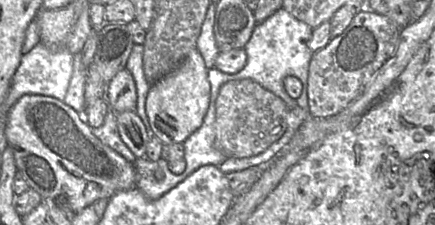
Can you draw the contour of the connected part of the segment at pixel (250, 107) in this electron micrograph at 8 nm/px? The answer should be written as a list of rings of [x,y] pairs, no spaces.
[[[251,79],[224,83],[216,98],[214,147],[227,158],[252,157],[279,140],[287,129],[289,108],[284,101]]]

